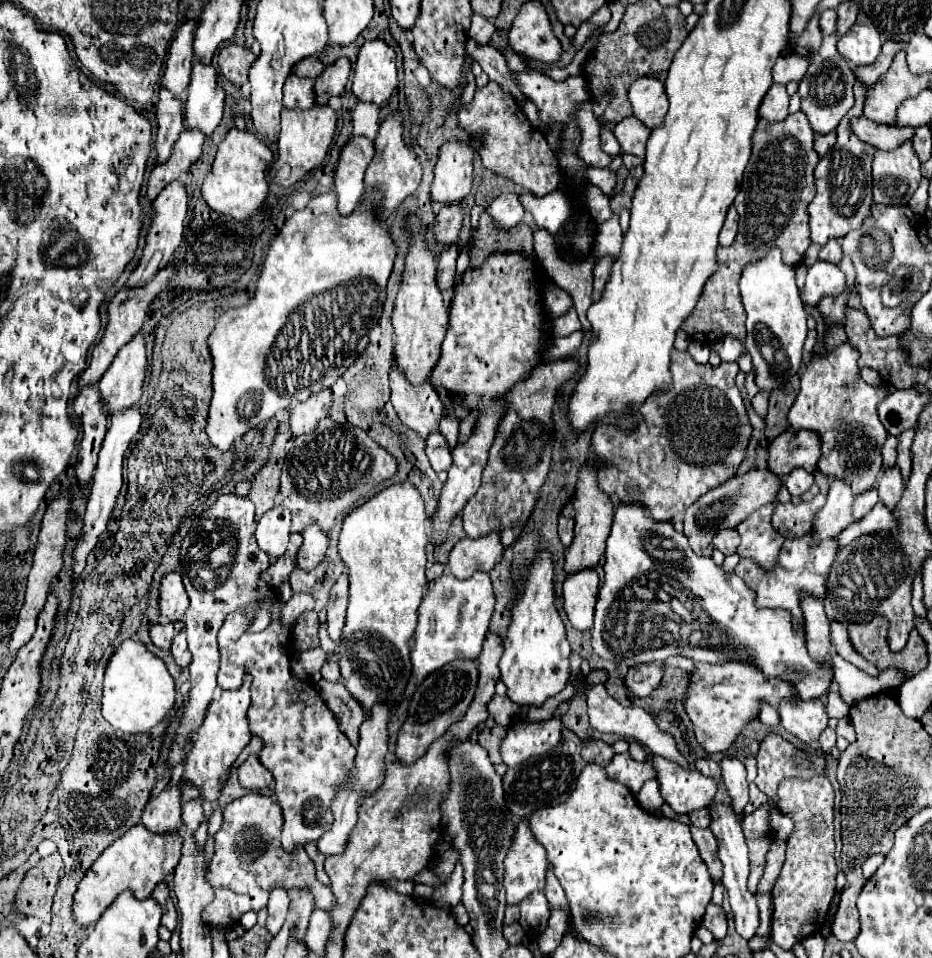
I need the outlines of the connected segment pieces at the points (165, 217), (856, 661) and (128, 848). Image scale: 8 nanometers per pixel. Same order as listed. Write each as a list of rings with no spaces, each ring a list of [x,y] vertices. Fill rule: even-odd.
[[[170,182],[160,194],[158,198],[152,202],[152,222],[150,222],[150,228],[148,228],[148,234],[146,234],[146,244],[144,244],[144,250],[142,250],[142,258],[136,266],[136,270],[130,274],[130,278],[126,280],[126,288],[134,288],[134,286],[142,286],[144,280],[142,280],[142,272],[146,268],[146,264],[150,262],[152,254],[154,252],[162,252],[162,262],[160,262],[160,268],[168,266],[174,250],[180,246],[182,242],[182,232],[184,232],[184,218],[186,218],[186,212],[188,212],[188,196],[186,196],[186,190],[180,182]]]
[[[832,622],[832,624],[830,624],[830,640],[832,640],[834,650],[836,650],[844,660],[848,660],[848,662],[854,664],[856,668],[864,670],[868,676],[878,676],[878,668],[876,668],[872,662],[862,660],[862,656],[854,650],[854,646],[852,646],[852,642],[850,642],[850,638],[848,638],[848,630],[846,630],[844,624],[840,624],[840,622]]]
[[[142,824],[132,826],[124,836],[120,836],[116,842],[112,842],[100,858],[92,864],[92,868],[86,870],[72,902],[72,914],[76,926],[88,928],[90,924],[98,922],[102,912],[116,900],[116,896],[124,890],[130,890],[134,898],[146,900],[154,886],[172,874],[176,868],[176,862],[180,860],[182,850],[182,838],[180,834],[152,834]]]

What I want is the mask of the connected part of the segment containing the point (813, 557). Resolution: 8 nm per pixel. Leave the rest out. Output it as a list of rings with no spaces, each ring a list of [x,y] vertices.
[[[804,536],[804,538],[794,538],[794,540],[786,540],[780,548],[778,560],[772,566],[772,570],[762,570],[756,562],[752,562],[750,558],[742,558],[740,564],[736,566],[736,574],[748,584],[752,586],[752,590],[756,590],[758,598],[756,598],[756,606],[760,608],[784,608],[784,610],[792,610],[792,614],[796,614],[796,618],[800,618],[800,622],[804,622],[804,616],[800,614],[800,590],[812,590],[812,594],[820,594],[820,600],[824,598],[824,582],[828,578],[828,570],[834,562],[836,556],[836,542],[832,538],[812,546],[812,538]]]

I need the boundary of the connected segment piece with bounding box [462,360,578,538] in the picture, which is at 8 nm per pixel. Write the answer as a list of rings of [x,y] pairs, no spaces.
[[[554,360],[540,364],[532,374],[512,386],[506,398],[506,412],[498,424],[496,438],[488,452],[488,464],[482,472],[482,484],[462,510],[464,532],[472,538],[480,538],[488,532],[502,532],[504,528],[522,528],[528,524],[532,508],[538,500],[540,486],[546,480],[552,448],[554,448],[554,424],[552,406],[556,402],[558,388],[578,370],[574,360]]]

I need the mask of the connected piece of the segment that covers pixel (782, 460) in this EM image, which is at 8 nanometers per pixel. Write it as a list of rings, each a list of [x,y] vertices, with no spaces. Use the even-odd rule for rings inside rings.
[[[786,430],[768,444],[768,470],[772,470],[778,476],[786,476],[796,466],[804,466],[804,470],[808,470],[810,474],[816,474],[818,460],[820,460],[820,440],[816,432],[800,430],[798,434],[794,434],[792,430]]]

